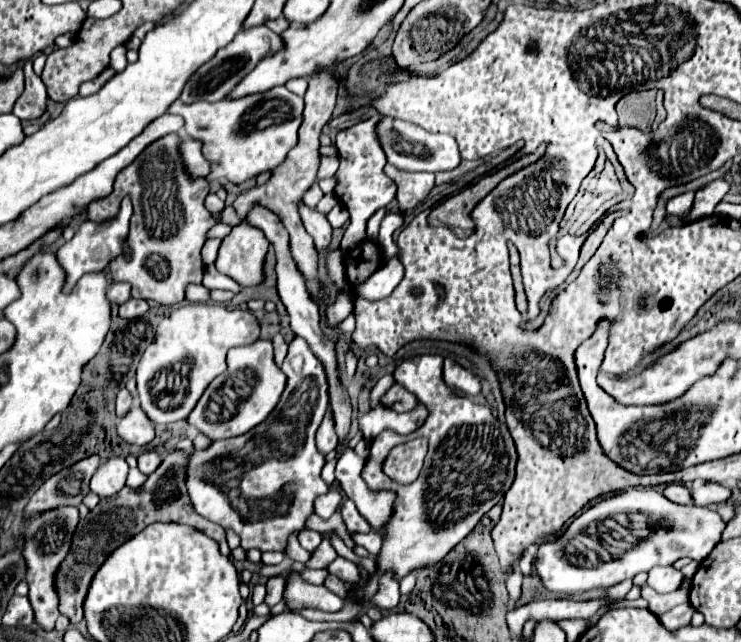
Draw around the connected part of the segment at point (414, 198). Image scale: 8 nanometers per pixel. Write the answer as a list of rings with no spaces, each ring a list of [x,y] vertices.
[[[387,164],[385,174],[397,184],[397,202],[399,202],[401,212],[413,210],[423,198],[427,198],[427,194],[435,186],[435,174],[431,174],[431,172],[411,174],[411,172],[403,172],[403,170],[397,170],[395,166]]]

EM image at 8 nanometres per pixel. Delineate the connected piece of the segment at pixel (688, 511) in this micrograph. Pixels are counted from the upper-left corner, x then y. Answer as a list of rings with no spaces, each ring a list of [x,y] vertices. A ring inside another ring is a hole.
[[[629,488],[613,498],[597,502],[593,508],[579,514],[571,522],[567,532],[561,538],[557,538],[555,542],[541,544],[535,568],[537,568],[537,576],[541,576],[543,584],[551,592],[579,594],[579,592],[587,592],[593,588],[607,588],[607,586],[619,584],[627,578],[633,578],[639,572],[649,572],[655,566],[675,564],[679,558],[685,558],[685,556],[701,562],[711,552],[711,548],[721,540],[723,528],[725,528],[725,520],[711,508],[703,508],[703,506],[695,506],[695,504],[689,504],[689,506],[675,504],[675,502],[667,500],[661,494],[661,490],[657,490],[657,488]],[[635,510],[645,512],[647,516],[653,516],[653,522],[659,524],[659,528],[653,534],[649,534],[641,544],[637,544],[633,550],[625,552],[625,556],[621,556],[617,560],[609,560],[609,564],[599,564],[597,568],[577,568],[575,564],[569,564],[569,558],[565,556],[565,544],[569,544],[569,540],[573,536],[577,536],[577,532],[581,532],[581,528],[585,528],[585,524],[589,524],[589,520],[601,520],[601,516],[633,513]]]

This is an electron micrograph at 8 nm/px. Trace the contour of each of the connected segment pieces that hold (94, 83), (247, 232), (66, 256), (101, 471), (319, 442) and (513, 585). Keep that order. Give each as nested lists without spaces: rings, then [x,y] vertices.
[[[107,68],[107,70],[103,70],[97,78],[93,78],[93,80],[89,80],[89,82],[81,84],[79,96],[91,96],[91,94],[95,94],[95,92],[97,92],[113,74],[115,74],[115,70],[113,70],[113,68]]]
[[[243,220],[223,238],[215,266],[239,286],[255,286],[263,280],[267,248],[269,242],[265,240],[265,234]]]
[[[125,198],[121,202],[121,210],[119,214],[113,218],[113,220],[107,220],[103,224],[95,224],[95,222],[85,222],[83,226],[77,228],[75,236],[71,242],[65,242],[59,250],[57,250],[57,260],[61,264],[61,268],[65,270],[65,286],[63,286],[63,292],[71,292],[71,288],[77,284],[77,280],[85,274],[91,274],[91,272],[101,272],[107,262],[111,258],[115,258],[117,254],[123,252],[123,242],[129,234],[129,218],[131,218],[131,200]]]
[[[107,458],[101,462],[101,466],[97,468],[97,472],[91,478],[91,490],[95,494],[103,496],[113,496],[115,492],[119,492],[125,486],[125,478],[127,478],[127,462],[125,458]]]
[[[330,407],[327,409],[327,416],[323,418],[316,433],[316,445],[323,454],[335,450],[338,444],[337,434],[334,428],[333,414]]]
[[[515,568],[507,576],[507,592],[509,592],[509,606],[513,606],[521,598],[521,570]]]

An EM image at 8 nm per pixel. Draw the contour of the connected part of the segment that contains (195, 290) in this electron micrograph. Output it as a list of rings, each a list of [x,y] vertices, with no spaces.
[[[189,284],[189,288],[185,290],[185,296],[189,302],[207,302],[209,290],[203,284]]]

